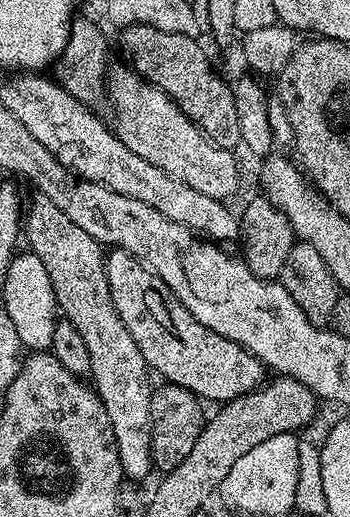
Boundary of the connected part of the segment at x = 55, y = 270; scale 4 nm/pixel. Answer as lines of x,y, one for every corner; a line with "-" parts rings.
34,196
34,199
29,199
28,209
24,214
24,242
27,242
29,253
35,254
40,260
40,264
44,264
44,269
48,272
48,280
52,280
52,292
58,301
58,308
61,317
67,322
71,322
76,328
76,332
80,332
80,336
84,339
84,345
88,348
88,360
90,361
89,377
94,378
92,381
93,389
98,391
98,398
106,405
108,412
108,420
112,424
112,432
116,440
116,448
118,449
118,459
122,465
123,475
130,480
140,480
138,478
146,478
152,474
152,463
150,460
150,396
152,393
152,385
146,379
148,375
148,367
144,356
140,352
140,348
136,348
136,340
132,340
132,336
128,332
128,328
124,328
124,320
120,320
120,316
116,312
116,308
112,304
112,296
108,292
108,278
106,276
106,261
104,259
104,247
92,236
88,236
88,232
84,232
84,228
79,228
78,225
72,224
72,220
68,220
68,216
64,216
64,212
60,212
60,208
56,208
56,204
52,204
52,200
41,196

